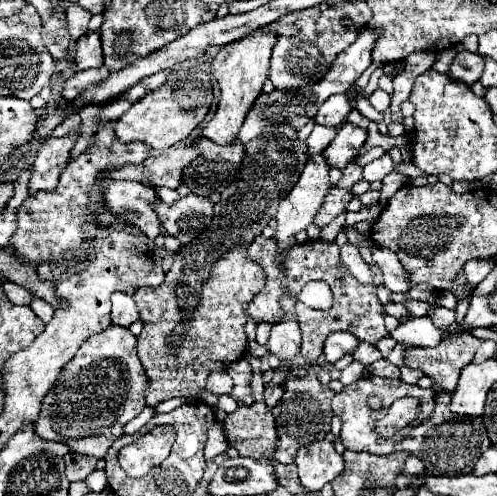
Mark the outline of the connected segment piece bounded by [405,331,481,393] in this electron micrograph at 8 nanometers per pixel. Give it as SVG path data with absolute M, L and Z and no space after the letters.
M455 333L437 345L435 349L409 349L405 351L405 365L411 369L421 369L431 377L441 389L453 393L459 381L461 369L473 359L481 339L471 333Z

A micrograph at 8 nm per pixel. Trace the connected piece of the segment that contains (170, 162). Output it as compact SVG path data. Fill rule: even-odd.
M177 145L169 153L153 153L139 165L125 165L111 173L111 179L127 179L139 181L153 187L169 187L179 189L183 185L185 167L199 157L199 149L195 145Z

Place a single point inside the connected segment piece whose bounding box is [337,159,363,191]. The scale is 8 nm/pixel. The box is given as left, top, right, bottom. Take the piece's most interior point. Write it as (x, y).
(352, 174)

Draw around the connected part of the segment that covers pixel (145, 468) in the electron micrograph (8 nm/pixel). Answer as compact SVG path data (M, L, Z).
M157 425L131 445L125 445L119 451L119 463L127 475L143 477L169 457L173 441L175 429L171 425Z

